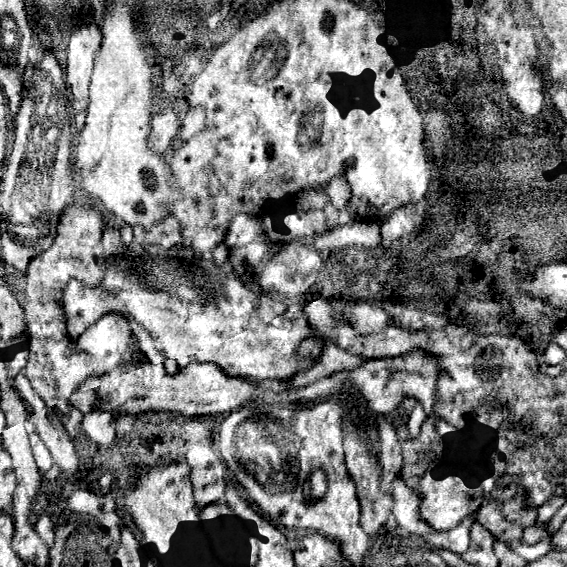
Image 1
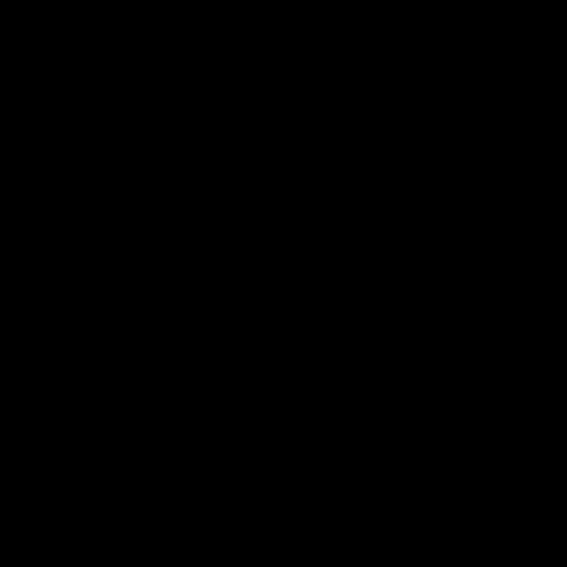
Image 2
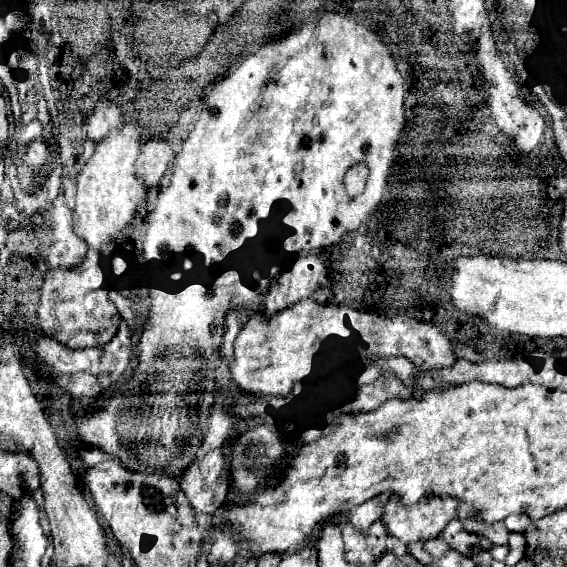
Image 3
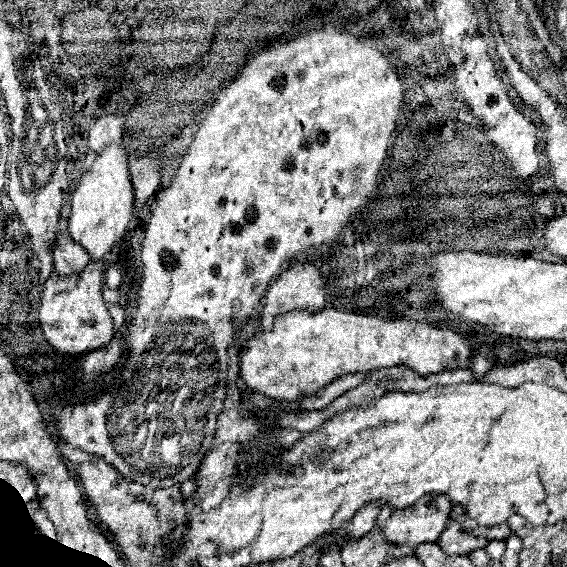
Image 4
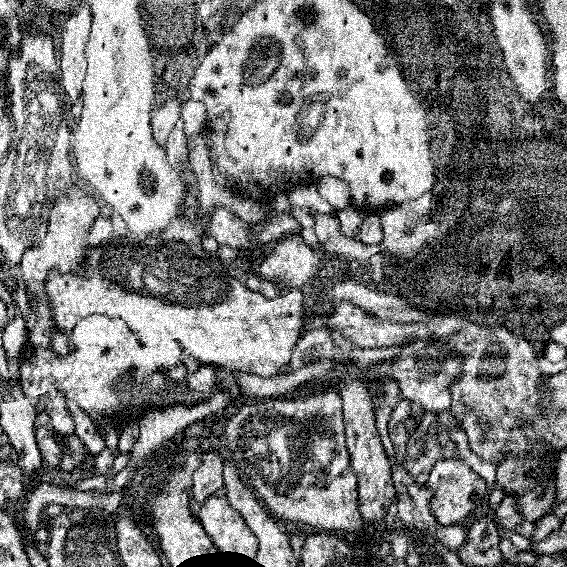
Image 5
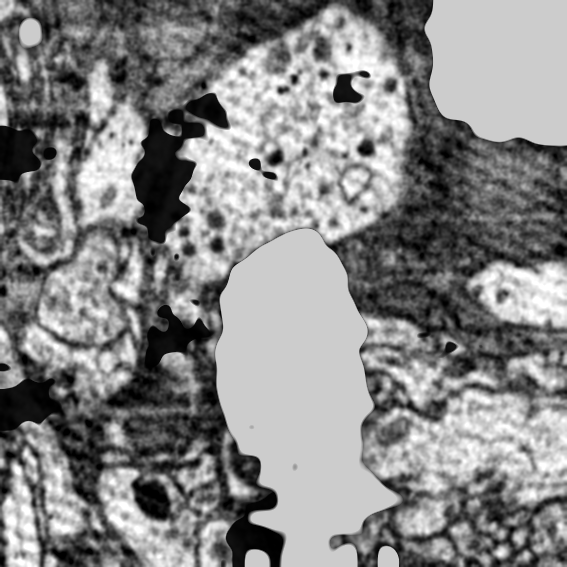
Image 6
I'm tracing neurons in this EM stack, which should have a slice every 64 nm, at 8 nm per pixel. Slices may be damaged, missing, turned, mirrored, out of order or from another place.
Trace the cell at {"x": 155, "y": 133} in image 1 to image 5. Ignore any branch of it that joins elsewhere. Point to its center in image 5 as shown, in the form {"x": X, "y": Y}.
{"x": 163, "y": 121}

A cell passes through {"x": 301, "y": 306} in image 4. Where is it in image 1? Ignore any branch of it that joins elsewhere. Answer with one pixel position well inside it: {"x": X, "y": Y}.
{"x": 293, "y": 271}

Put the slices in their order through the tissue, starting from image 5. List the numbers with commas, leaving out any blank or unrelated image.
5, 1, 6, 3, 4

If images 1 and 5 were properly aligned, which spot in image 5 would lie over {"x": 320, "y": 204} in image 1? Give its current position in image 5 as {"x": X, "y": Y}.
{"x": 316, "y": 205}

